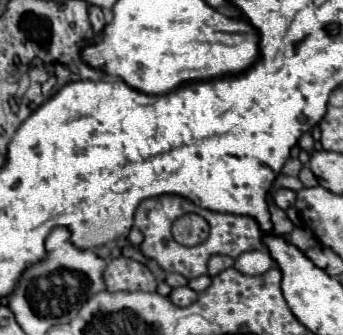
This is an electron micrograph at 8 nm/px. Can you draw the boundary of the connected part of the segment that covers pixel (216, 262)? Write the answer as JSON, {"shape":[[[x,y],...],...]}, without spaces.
{"shape":[[[213,255],[213,257],[209,259],[209,277],[215,277],[215,275],[221,273],[223,269],[233,267],[233,263],[235,263],[235,259],[231,259],[231,257],[227,257],[227,255]]]}

